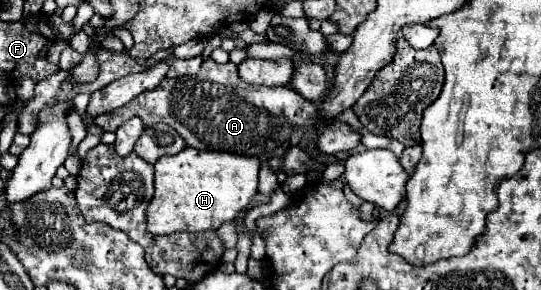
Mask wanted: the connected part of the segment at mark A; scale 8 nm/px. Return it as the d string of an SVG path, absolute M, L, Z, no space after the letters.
M211 58L203 60L203 66L195 76L195 80L165 78L155 90L147 90L127 106L113 110L111 114L99 116L95 124L107 132L115 132L119 124L135 116L131 112L137 112L145 126L151 126L155 122L171 126L191 148L221 150L249 156L261 156L267 150L271 152L277 150L279 146L285 146L289 142L295 124L315 126L319 118L315 104L303 100L303 96L297 94L293 88L251 86L237 76L237 68L233 62L217 64Z

